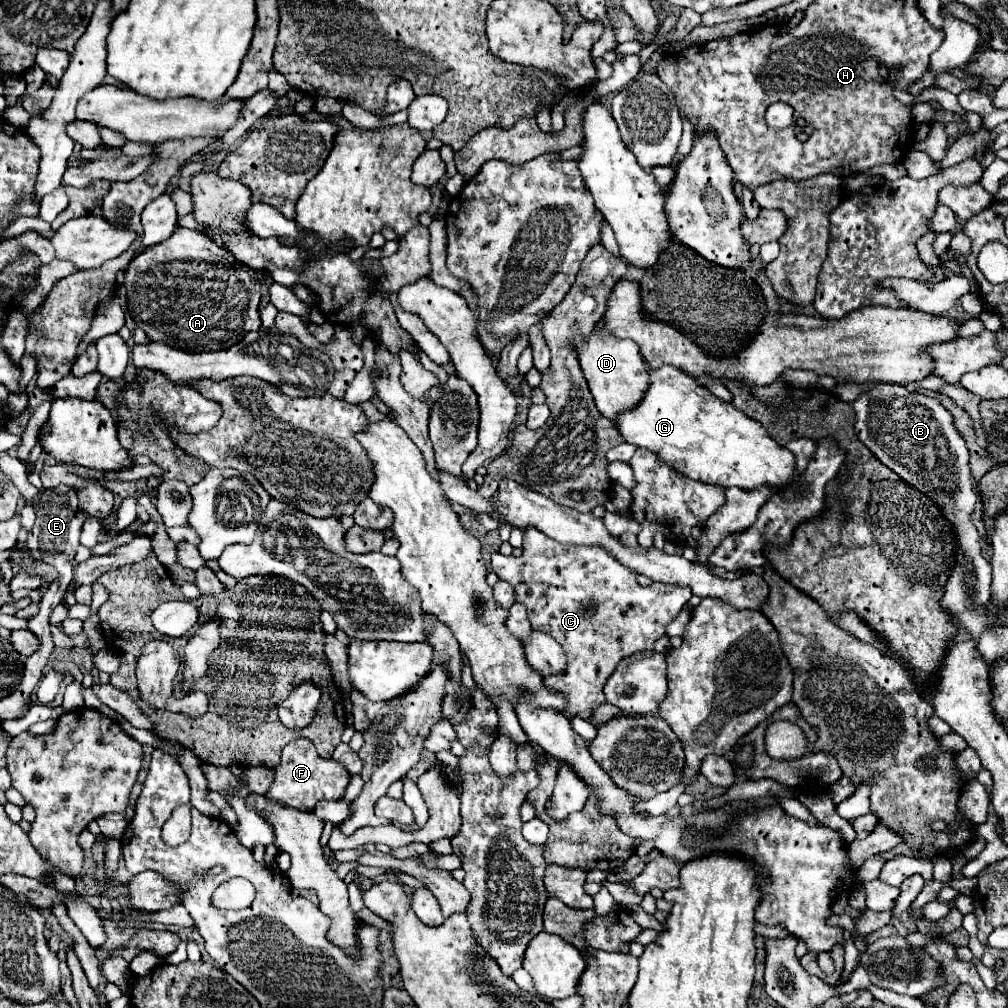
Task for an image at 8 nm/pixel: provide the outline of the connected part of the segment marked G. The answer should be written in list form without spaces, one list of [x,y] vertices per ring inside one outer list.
[[[662,366],[658,370],[652,370],[650,382],[652,384],[644,400],[632,412],[622,412],[618,416],[616,428],[620,430],[626,442],[652,450],[674,470],[682,472],[684,476],[692,480],[716,484],[722,488],[736,486],[742,490],[754,490],[760,486],[770,486],[780,494],[786,488],[794,488],[794,484],[798,484],[794,454],[790,454],[788,448],[780,446],[760,422],[746,416],[732,404],[716,398],[710,390],[706,390],[696,380],[692,380],[688,374],[682,374],[676,368]]]

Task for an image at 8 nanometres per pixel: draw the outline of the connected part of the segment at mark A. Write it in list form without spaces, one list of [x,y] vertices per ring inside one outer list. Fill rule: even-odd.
[[[176,228],[176,232],[172,234],[170,240],[166,240],[166,242],[162,242],[162,244],[158,244],[158,246],[146,248],[146,252],[138,254],[138,256],[130,262],[130,266],[126,268],[126,282],[124,282],[124,286],[126,286],[126,290],[128,290],[128,312],[130,312],[132,320],[136,322],[136,326],[142,328],[142,330],[148,334],[150,340],[168,342],[172,348],[182,348],[182,350],[188,350],[188,352],[214,352],[214,350],[218,350],[218,348],[230,348],[230,346],[238,344],[248,332],[258,330],[258,328],[262,326],[262,322],[260,322],[260,310],[258,310],[262,294],[260,294],[260,282],[256,280],[254,270],[252,270],[252,268],[246,268],[244,264],[238,264],[238,262],[234,260],[234,256],[230,256],[224,248],[220,248],[220,246],[214,244],[208,236],[204,236],[202,232],[196,232],[196,230]],[[174,262],[202,262],[202,266],[188,266],[188,268],[182,266],[182,268],[180,268],[180,266],[174,266]],[[244,272],[246,272],[246,288],[236,288],[236,278],[238,278],[238,286],[240,286],[240,280],[244,280]],[[230,276],[232,276],[232,288],[226,288],[226,280],[228,280]]]

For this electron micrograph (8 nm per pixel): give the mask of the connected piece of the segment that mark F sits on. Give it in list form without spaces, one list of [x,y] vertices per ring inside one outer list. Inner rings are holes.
[[[306,738],[290,742],[282,750],[280,764],[276,766],[276,778],[264,794],[282,806],[290,806],[302,812],[312,812],[320,800],[340,800],[350,782],[350,774],[336,760],[326,760],[318,756],[314,744]]]

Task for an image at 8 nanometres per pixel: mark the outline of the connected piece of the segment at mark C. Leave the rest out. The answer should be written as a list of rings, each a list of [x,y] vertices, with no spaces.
[[[536,528],[524,532],[524,554],[520,558],[502,556],[500,552],[492,554],[492,572],[500,580],[506,580],[514,586],[518,594],[516,600],[526,604],[528,608],[528,620],[532,628],[550,634],[554,640],[558,640],[558,644],[562,644],[566,652],[566,672],[558,676],[546,676],[544,684],[566,694],[568,716],[578,716],[606,702],[602,688],[610,674],[616,670],[618,662],[636,652],[652,650],[654,642],[664,634],[664,626],[668,626],[672,618],[692,598],[690,588],[674,584],[652,582],[650,586],[642,588],[636,582],[636,572],[616,562],[606,550],[592,546],[560,544],[556,540],[550,540]]]

